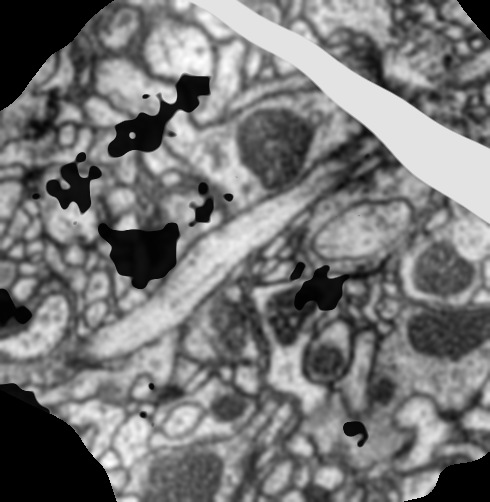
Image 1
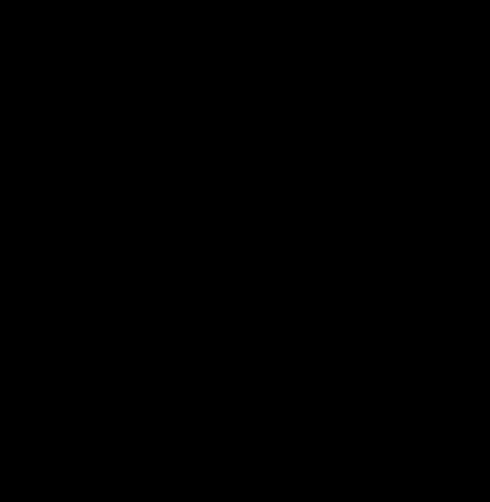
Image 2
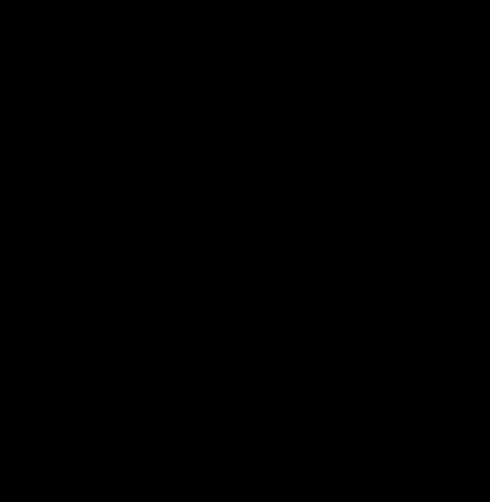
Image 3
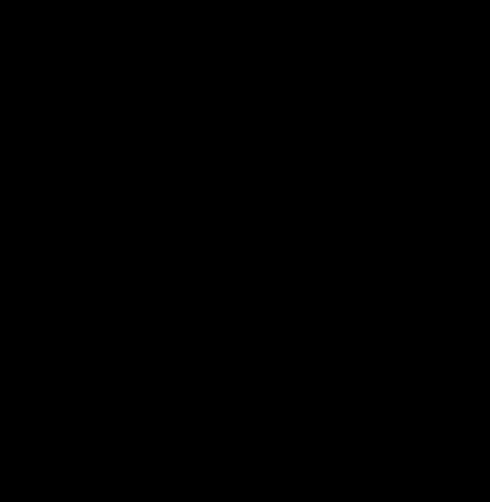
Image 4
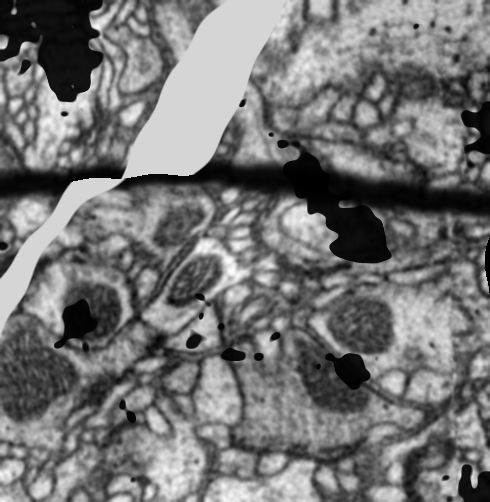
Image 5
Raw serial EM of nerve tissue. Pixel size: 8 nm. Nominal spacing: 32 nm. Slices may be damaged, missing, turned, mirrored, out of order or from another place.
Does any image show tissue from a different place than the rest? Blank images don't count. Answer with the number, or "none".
none

